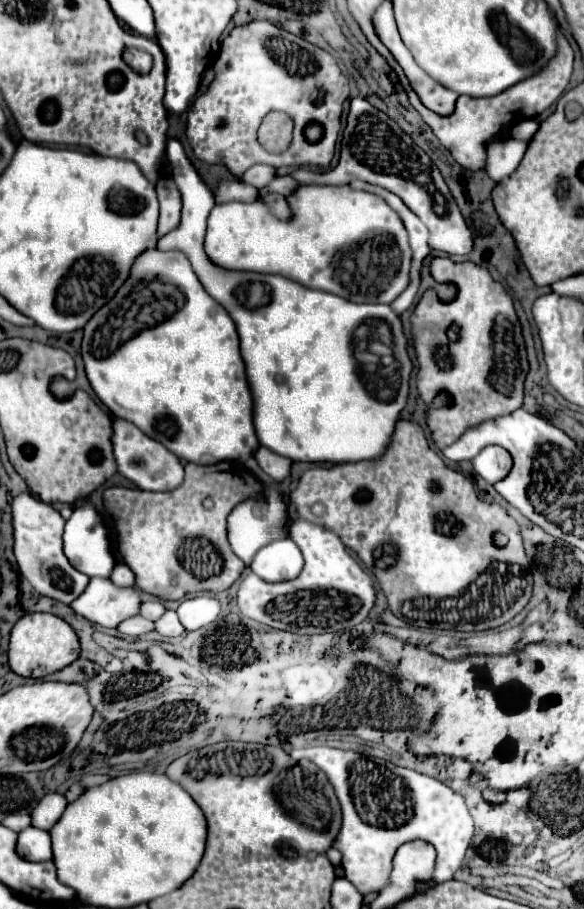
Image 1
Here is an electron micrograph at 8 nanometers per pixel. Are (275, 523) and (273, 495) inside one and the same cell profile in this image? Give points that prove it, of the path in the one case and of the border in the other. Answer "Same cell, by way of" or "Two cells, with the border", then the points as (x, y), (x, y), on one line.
Same cell, by way of (274, 509)

